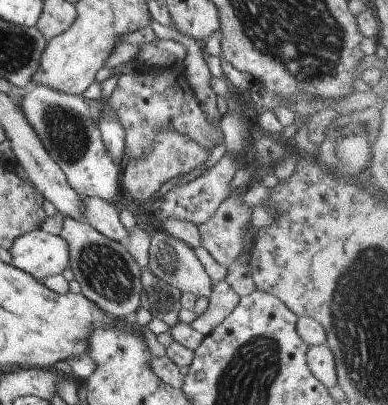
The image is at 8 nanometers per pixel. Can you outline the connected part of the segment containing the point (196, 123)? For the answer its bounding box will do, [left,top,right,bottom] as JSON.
[106,64,223,161]

